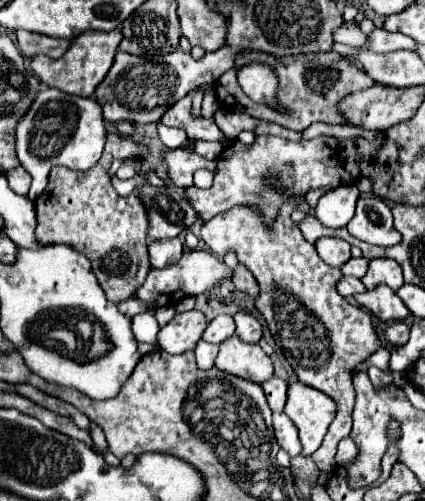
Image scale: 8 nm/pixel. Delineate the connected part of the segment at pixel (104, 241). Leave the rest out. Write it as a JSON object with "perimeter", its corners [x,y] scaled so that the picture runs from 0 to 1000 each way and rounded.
{"perimeter":[[[254,263],[245,307],[216,339],[174,343],[174,339],[155,339],[146,331],[132,331],[118,343],[118,363],[113,363],[108,379],[80,403],[85,439],[89,439],[80,467],[85,467],[89,487],[165,487],[165,491],[179,491],[179,499],[202,507],[202,515],[216,523],[216,539],[221,539],[249,595],[259,595],[259,603],[268,603],[268,607],[282,599],[311,595],[315,579],[325,571],[334,571],[334,563],[353,539],[348,479],[344,479],[348,475],[348,419],[320,383],[311,383],[301,391],[282,391],[259,367],[254,339],[273,315],[329,319],[344,311],[344,303],[348,303],[344,291],[320,287],[301,275],[287,275],[278,263]]]}

